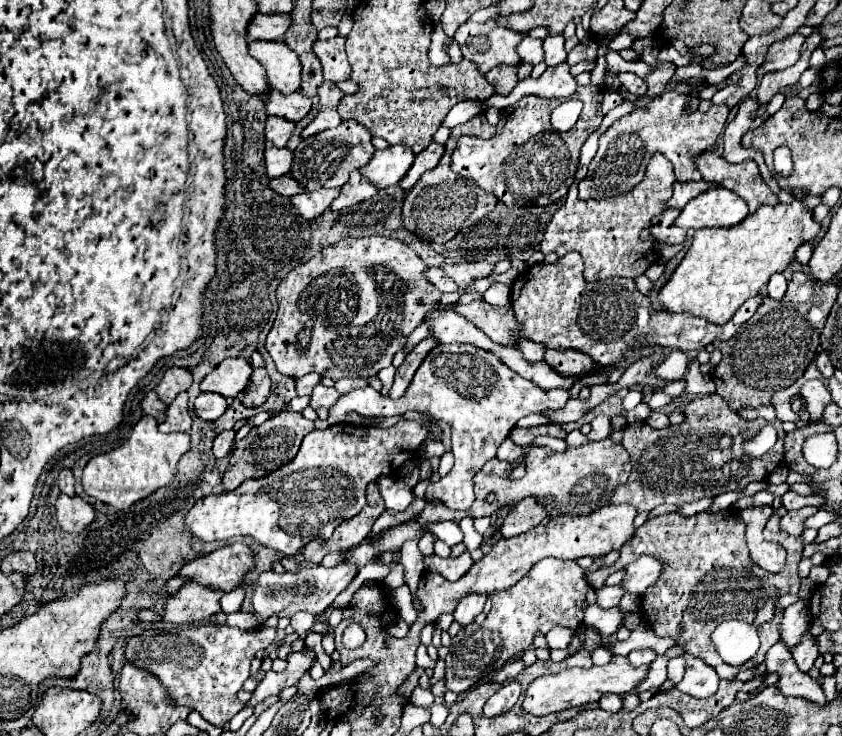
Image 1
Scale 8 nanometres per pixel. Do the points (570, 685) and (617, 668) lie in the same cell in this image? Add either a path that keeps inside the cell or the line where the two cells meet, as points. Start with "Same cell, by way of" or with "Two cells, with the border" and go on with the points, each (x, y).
Same cell, by way of (593, 677)

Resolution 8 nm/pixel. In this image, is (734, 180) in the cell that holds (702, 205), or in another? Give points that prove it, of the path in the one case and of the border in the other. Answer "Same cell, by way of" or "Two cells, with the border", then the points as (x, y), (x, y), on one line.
Two cells, with the border (718, 186), (724, 186), (725, 188), (732, 190), (733, 192), (735, 192), (735, 194), (738, 194), (743, 200), (745, 200), (748, 206), (748, 213)

